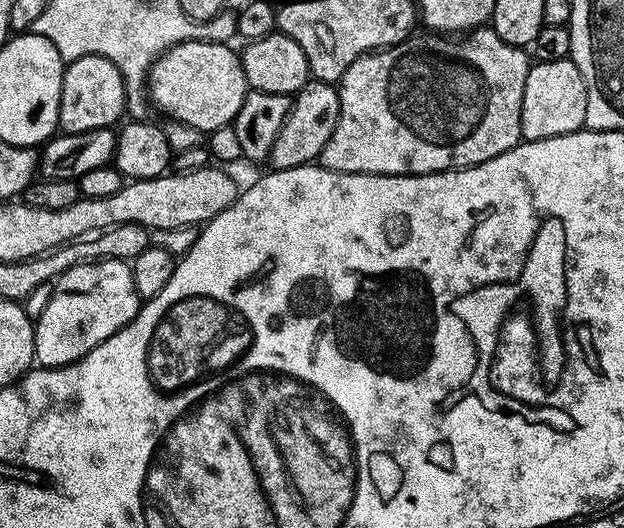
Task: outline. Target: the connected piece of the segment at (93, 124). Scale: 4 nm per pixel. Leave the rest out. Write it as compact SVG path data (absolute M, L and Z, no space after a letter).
M84 55L69 61L64 70L58 128L62 134L80 134L98 128L113 127L123 108L125 77L109 59Z

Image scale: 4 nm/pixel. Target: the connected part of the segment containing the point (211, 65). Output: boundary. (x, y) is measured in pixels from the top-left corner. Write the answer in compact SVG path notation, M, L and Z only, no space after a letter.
M187 40L166 49L150 69L153 102L166 115L197 128L201 134L232 124L250 89L237 49L228 47L232 46Z

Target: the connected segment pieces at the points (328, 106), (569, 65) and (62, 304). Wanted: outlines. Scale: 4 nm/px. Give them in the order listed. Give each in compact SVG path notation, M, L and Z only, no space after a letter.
M309 80L300 92L295 93L293 110L275 139L269 155L273 169L292 169L313 163L321 157L325 145L332 139L333 130L340 119L340 95L329 81Z
M570 58L564 60L544 60L541 64L533 63L529 67L526 74L526 90L522 90L522 110L520 111L520 135L525 141L545 140L546 138L554 138L555 136L569 136L571 132L579 132L585 127L584 119L586 118L586 110L588 109L588 87L582 78L582 74L578 70L578 66Z
M119 258L112 264L108 261L99 264L99 267L69 268L66 274L55 277L56 289L52 297L44 304L44 309L34 320L36 329L36 358L35 363L42 368L63 368L65 364L73 364L80 360L90 350L94 350L106 338L113 336L119 328L125 328L138 315L142 307L140 295L136 292L132 265L127 259Z

